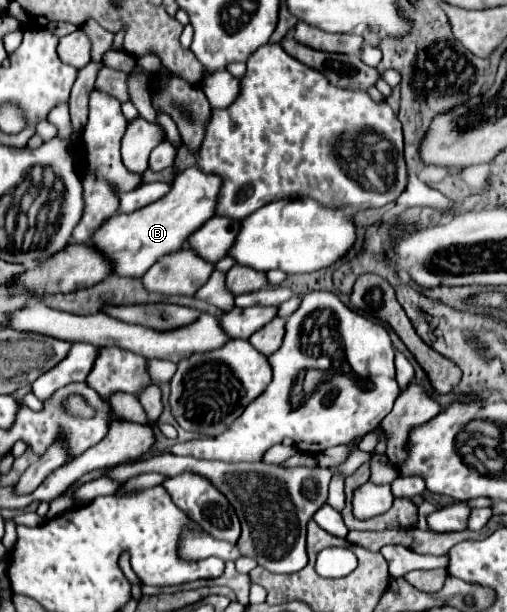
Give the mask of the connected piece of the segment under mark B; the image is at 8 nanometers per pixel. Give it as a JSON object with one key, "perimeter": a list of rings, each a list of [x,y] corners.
{"perimeter":[[[186,168],[176,174],[172,190],[158,202],[130,214],[118,212],[112,218],[106,218],[102,226],[94,230],[90,244],[110,264],[112,274],[140,278],[158,258],[182,248],[188,236],[198,230],[208,218],[212,218],[218,190],[218,176],[204,174],[198,168]]]}

